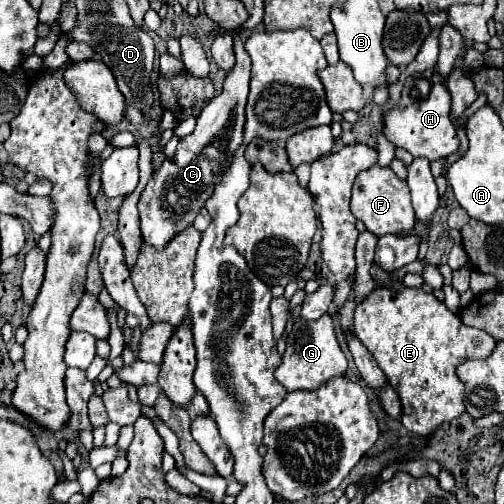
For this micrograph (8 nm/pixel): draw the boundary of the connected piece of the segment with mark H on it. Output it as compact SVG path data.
M435 69L421 71L405 81L399 105L385 115L385 135L395 147L403 147L413 157L427 157L429 161L449 157L459 149L451 117L451 95Z

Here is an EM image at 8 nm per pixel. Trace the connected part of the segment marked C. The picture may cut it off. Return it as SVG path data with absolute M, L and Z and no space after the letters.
M235 33L235 57L237 63L229 71L223 91L209 101L209 105L197 117L197 127L191 135L179 141L177 153L163 161L147 183L139 199L139 215L141 215L141 235L143 241L153 247L163 247L177 231L189 227L197 215L197 211L205 205L209 195L213 193L215 183L221 181L223 173L233 161L233 153L243 145L245 131L245 105L249 95L249 67L251 59L243 47L243 41Z

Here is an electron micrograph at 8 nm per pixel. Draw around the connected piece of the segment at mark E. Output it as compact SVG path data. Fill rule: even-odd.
M405 287L405 291L371 291L369 297L355 309L355 335L375 357L377 365L387 375L389 385L399 393L403 403L403 427L417 435L429 435L443 421L451 421L465 413L463 383L457 377L455 367L467 359L485 359L495 347L489 333L461 323L459 315L451 313L433 293L409 287Z

